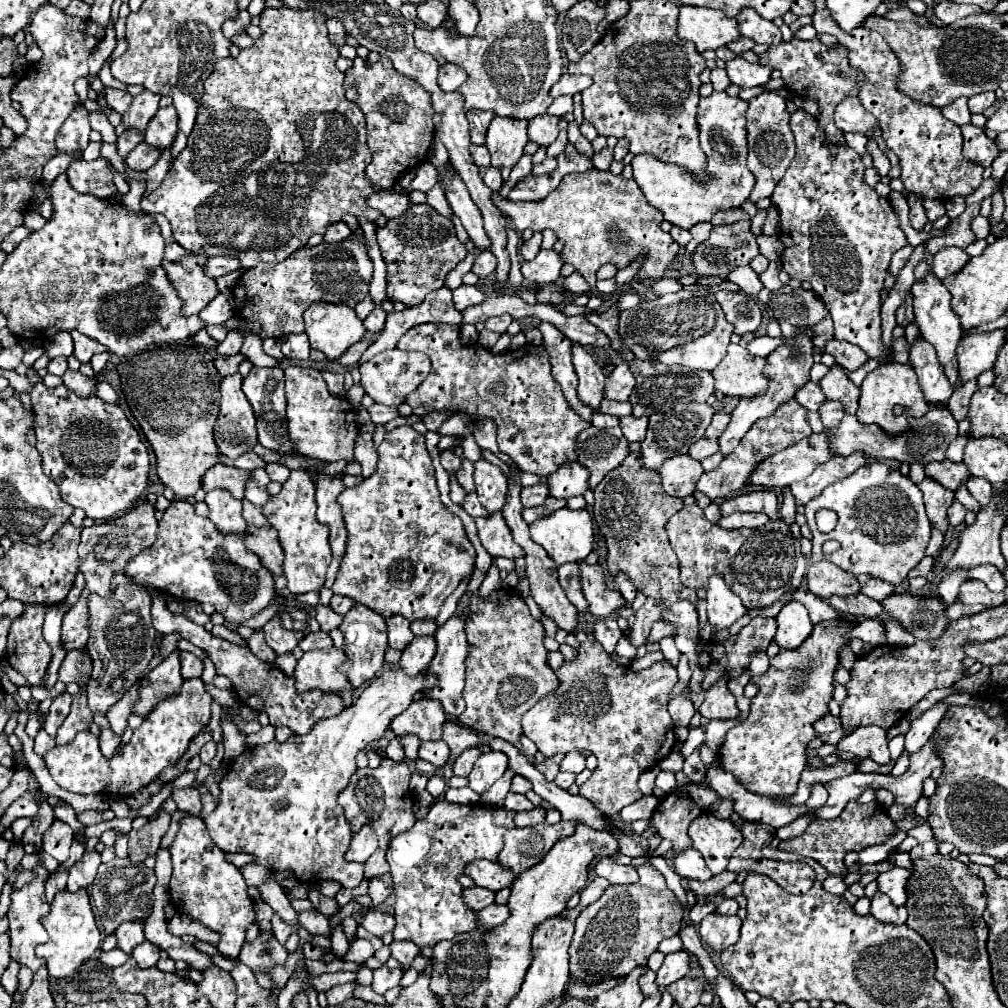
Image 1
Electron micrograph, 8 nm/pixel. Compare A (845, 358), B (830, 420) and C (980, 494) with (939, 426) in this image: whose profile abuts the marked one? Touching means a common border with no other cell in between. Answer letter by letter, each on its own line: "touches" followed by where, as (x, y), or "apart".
A: apart
B: touches (837, 424)
C: apart

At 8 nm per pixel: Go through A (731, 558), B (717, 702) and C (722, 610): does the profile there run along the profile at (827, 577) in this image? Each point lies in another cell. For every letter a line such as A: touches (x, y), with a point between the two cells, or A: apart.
A: touches (805, 573)
B: apart
C: apart

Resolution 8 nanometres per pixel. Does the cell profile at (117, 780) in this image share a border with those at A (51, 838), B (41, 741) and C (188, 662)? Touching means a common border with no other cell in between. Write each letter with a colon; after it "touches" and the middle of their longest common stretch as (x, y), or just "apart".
A: apart
B: touches (48, 750)
C: touches (193, 678)

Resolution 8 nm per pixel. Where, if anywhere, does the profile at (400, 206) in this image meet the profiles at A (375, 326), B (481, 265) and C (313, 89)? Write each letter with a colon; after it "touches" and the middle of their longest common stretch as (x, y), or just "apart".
A: apart
B: apart
C: touches (370, 206)

